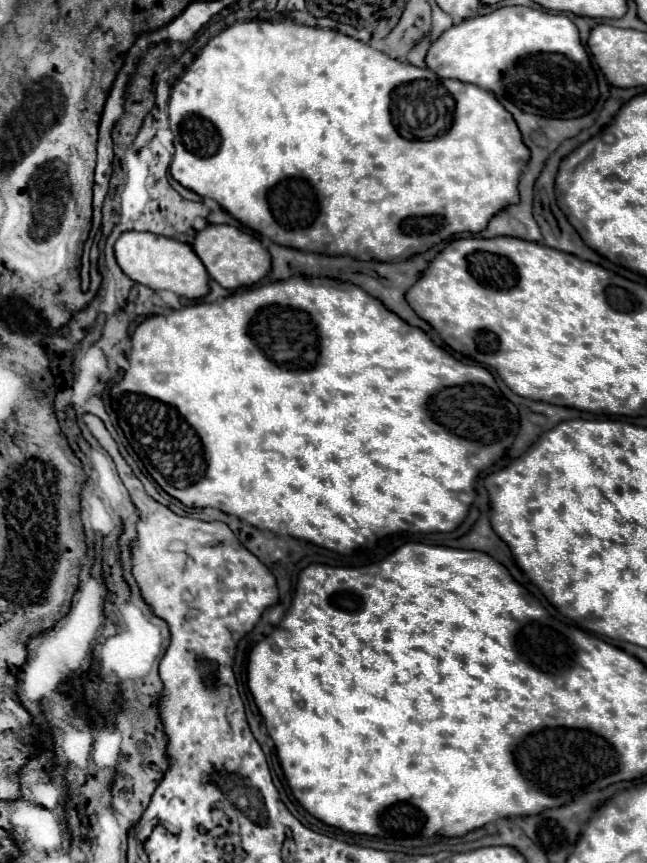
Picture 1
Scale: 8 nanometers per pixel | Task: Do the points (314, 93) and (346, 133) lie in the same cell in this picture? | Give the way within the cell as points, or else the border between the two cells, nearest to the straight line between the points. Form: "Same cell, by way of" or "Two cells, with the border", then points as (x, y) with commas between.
Same cell, by way of (347, 127)

